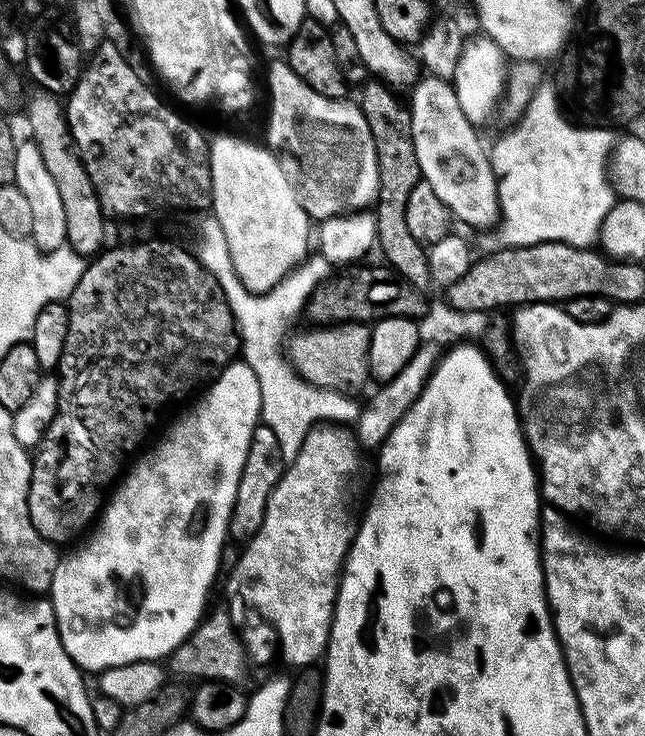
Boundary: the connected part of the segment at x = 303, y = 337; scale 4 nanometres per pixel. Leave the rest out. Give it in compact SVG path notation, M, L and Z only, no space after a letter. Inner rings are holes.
M329 324L327 326L308 326L305 327L305 332L300 332L296 337L289 339L286 344L286 356L290 361L291 366L295 372L306 382L310 382L315 388L325 388L326 390L334 390L335 392L343 392L345 394L356 394L356 391L363 386L364 383L369 383L370 373L368 370L368 351L370 350L370 334L371 327L367 324Z

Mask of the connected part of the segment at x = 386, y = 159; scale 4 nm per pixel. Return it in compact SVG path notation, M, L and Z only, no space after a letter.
M379 78L369 79L359 92L358 106L366 118L366 126L370 126L370 134L374 134L374 150L378 154L378 194L374 205L378 252L380 250L384 255L383 263L403 280L408 280L415 288L427 289L431 281L428 252L406 226L406 202L410 190L422 182L418 154L414 154L412 113L409 105L405 101L403 104L396 97L399 95Z

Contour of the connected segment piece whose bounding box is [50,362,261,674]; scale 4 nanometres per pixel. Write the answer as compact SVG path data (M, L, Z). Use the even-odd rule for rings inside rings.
M246 363L227 364L219 376L203 389L200 398L201 400L189 412L182 413L169 426L168 433L148 453L145 451L127 469L126 475L115 485L114 491L107 497L106 503L99 513L98 523L91 529L91 532L93 531L92 537L85 542L84 548L78 549L73 556L68 556L65 560L63 557L57 563L50 589L52 609L56 615L56 629L60 632L60 641L66 654L76 664L76 667L85 673L99 674L108 668L126 666L130 662L138 662L139 660L163 661L165 658L171 657L174 649L196 629L197 624L205 615L204 603L208 600L208 591L211 590L212 583L216 580L216 571L220 568L220 551L224 548L224 540L229 539L228 523L234 506L234 498L238 494L238 478L242 474L242 466L246 462L246 450L250 446L252 431L257 424L261 423L258 378L254 378L254 370L250 370L250 366Z

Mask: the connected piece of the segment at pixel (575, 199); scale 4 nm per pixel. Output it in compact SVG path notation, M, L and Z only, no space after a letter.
M548 82L541 83L529 104L511 125L510 128L513 128L490 148L492 170L496 175L496 197L500 199L496 240L497 245L506 248L525 248L547 240L572 244L576 248L595 245L601 235L603 220L618 200L610 179L610 157L614 152L613 133L603 126L577 126L562 111L561 97L557 89L553 88Z

